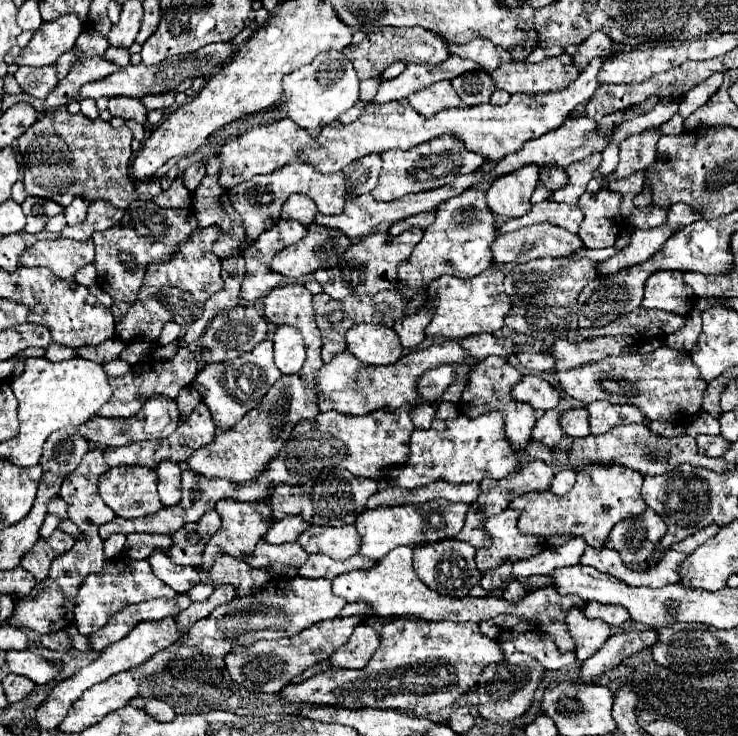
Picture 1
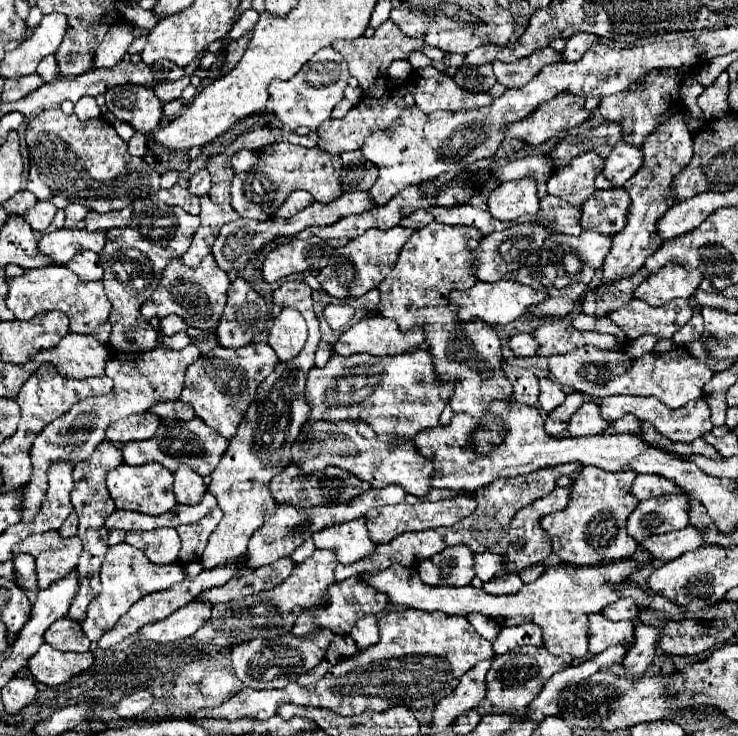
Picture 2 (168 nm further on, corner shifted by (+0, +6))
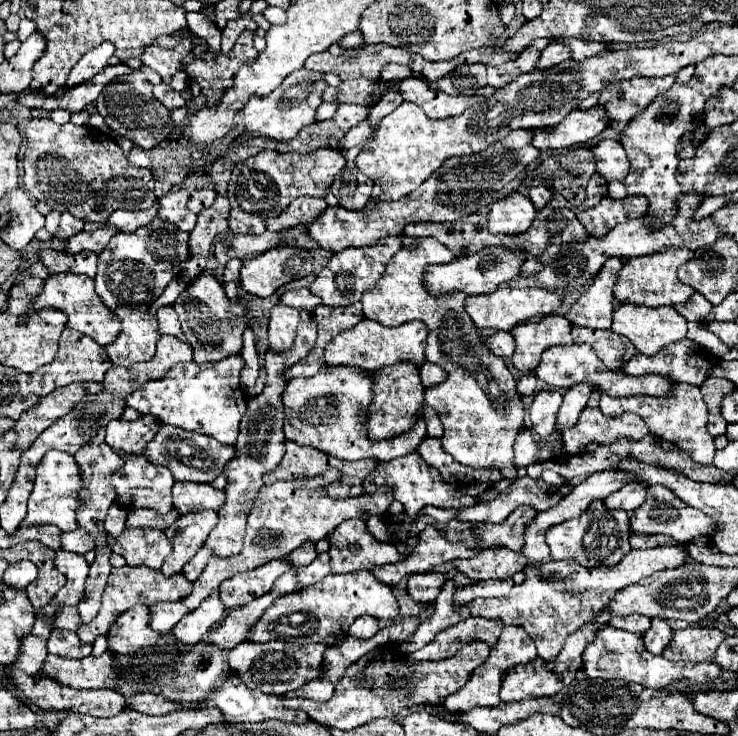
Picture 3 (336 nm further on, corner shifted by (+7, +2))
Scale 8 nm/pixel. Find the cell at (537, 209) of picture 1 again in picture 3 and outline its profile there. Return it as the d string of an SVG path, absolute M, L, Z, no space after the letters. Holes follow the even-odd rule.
M541 208L537 218L531 224L531 230L515 234L515 238L503 238L505 246L519 246L531 256L539 256L549 244L559 242L583 242L589 234L583 230L583 224L567 208Z

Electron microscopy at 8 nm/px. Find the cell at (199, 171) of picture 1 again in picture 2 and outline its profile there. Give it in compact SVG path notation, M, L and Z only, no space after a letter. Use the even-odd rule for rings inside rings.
M198 170L192 180L190 180L190 194L194 196L202 196L202 194L208 194L212 182L210 182L210 174L208 170Z

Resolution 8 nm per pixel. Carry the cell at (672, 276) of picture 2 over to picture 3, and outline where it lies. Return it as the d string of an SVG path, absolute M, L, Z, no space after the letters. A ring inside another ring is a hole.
M667 248L659 254L629 258L627 266L623 268L623 274L619 276L619 282L615 284L615 298L619 302L631 302L631 304L647 304L647 306L675 306L683 304L693 296L693 288L685 286L677 278L677 268L693 258L691 250L683 248Z

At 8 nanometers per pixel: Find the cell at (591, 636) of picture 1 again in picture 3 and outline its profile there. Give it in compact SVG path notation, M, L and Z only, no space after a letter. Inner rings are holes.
M601 626L595 632L595 640L583 652L583 668L589 678L603 678L603 680L629 680L637 684L645 684L649 688L661 690L667 688L677 678L695 678L697 682L715 680L721 668L713 662L671 662L663 656L653 656L645 650L643 638L639 634L631 634L627 630L617 630L611 626Z

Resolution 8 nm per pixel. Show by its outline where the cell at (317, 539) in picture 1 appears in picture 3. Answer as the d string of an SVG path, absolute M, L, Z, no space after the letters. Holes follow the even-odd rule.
M359 518L341 522L331 534L327 534L331 548L331 572L347 574L355 570L371 570L373 566L399 560L399 552L393 544L379 542L367 530L367 524Z

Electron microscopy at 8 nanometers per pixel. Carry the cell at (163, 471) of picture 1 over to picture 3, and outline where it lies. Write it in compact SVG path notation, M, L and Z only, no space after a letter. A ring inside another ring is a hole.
M175 482L173 486L173 506L179 514L213 508L219 510L223 504L223 490L215 490L207 484L195 482Z

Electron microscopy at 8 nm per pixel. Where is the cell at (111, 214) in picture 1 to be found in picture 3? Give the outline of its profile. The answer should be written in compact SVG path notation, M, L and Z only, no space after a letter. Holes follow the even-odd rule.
M153 204L147 210L115 210L109 218L107 218L107 226L115 226L121 232L135 232L139 226L147 226L147 222L151 222L151 218L157 216L159 204Z

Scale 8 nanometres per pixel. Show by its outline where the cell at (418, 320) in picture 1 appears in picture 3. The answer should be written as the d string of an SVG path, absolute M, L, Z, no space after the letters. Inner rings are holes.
M427 236L427 238L419 238L415 246L403 246L387 264L383 276L379 278L379 282L367 290L367 294L363 294L361 302L363 302L363 314L369 320L375 320L383 326L401 326L405 322L411 320L421 320L425 322L425 326L429 328L427 334L427 348L425 348L425 360L431 364L441 366L447 372L447 378L441 384L429 386L425 388L425 406L433 408L435 414L439 418L435 418L433 410L425 408L425 420L427 420L427 434L429 436L443 436L443 450L447 454L451 454L457 462L465 464L465 466L499 466L503 470L505 478L515 478L517 470L515 466L511 466L513 462L513 440L515 440L515 430L519 426L525 424L525 414L523 414L523 400L519 398L517 390L515 390L515 378L511 376L511 372L507 370L503 358L495 356L483 342L483 336L477 332L477 328L473 326L471 318L467 318L467 312L463 310L463 300L467 298L463 292L451 292L451 294L441 294L441 296L433 296L423 278L425 278L425 268L429 264L447 264L451 260L455 260L457 256L447 250L447 246L443 246L441 242L437 242L435 238Z

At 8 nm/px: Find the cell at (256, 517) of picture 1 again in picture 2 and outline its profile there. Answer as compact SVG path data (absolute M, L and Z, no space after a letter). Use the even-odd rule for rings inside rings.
M286 282L274 292L272 302L280 306L294 306L306 318L308 340L296 358L278 362L272 374L258 386L258 394L254 402L248 406L238 426L238 434L230 440L226 454L222 456L218 468L212 472L212 484L208 486L208 490L216 496L218 506L224 512L224 518L212 532L208 546L202 554L200 562L206 570L228 562L244 560L250 536L254 534L254 530L262 526L264 514L270 514L276 508L268 484L272 476L282 472L292 462L290 448L296 442L302 424L310 414L310 408L304 400L304 384L308 370L314 368L314 352L320 342L320 324L312 308L312 290L304 282Z

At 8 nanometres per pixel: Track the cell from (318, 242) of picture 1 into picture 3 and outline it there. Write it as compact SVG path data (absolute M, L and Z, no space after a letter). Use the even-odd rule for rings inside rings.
M277 246L257 258L245 260L241 268L241 284L249 294L267 298L279 286L311 274L313 256L307 248Z

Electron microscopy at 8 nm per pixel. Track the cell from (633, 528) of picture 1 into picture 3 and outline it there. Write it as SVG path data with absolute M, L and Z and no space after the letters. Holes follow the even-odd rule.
M665 486L647 488L643 506L629 512L629 526L635 534L667 534L677 542L689 542L695 536L711 536L715 532L715 522L711 522L711 518L703 516L699 510L691 510L691 506L685 506L685 502Z

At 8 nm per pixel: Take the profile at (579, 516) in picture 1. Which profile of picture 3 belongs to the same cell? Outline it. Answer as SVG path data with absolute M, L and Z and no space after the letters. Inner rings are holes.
M601 500L589 504L589 508L573 520L565 520L547 528L546 542L551 550L553 560L567 560L573 558L581 566L615 566L621 558L631 550L629 546L629 526L627 526L627 512L625 510L609 510Z

